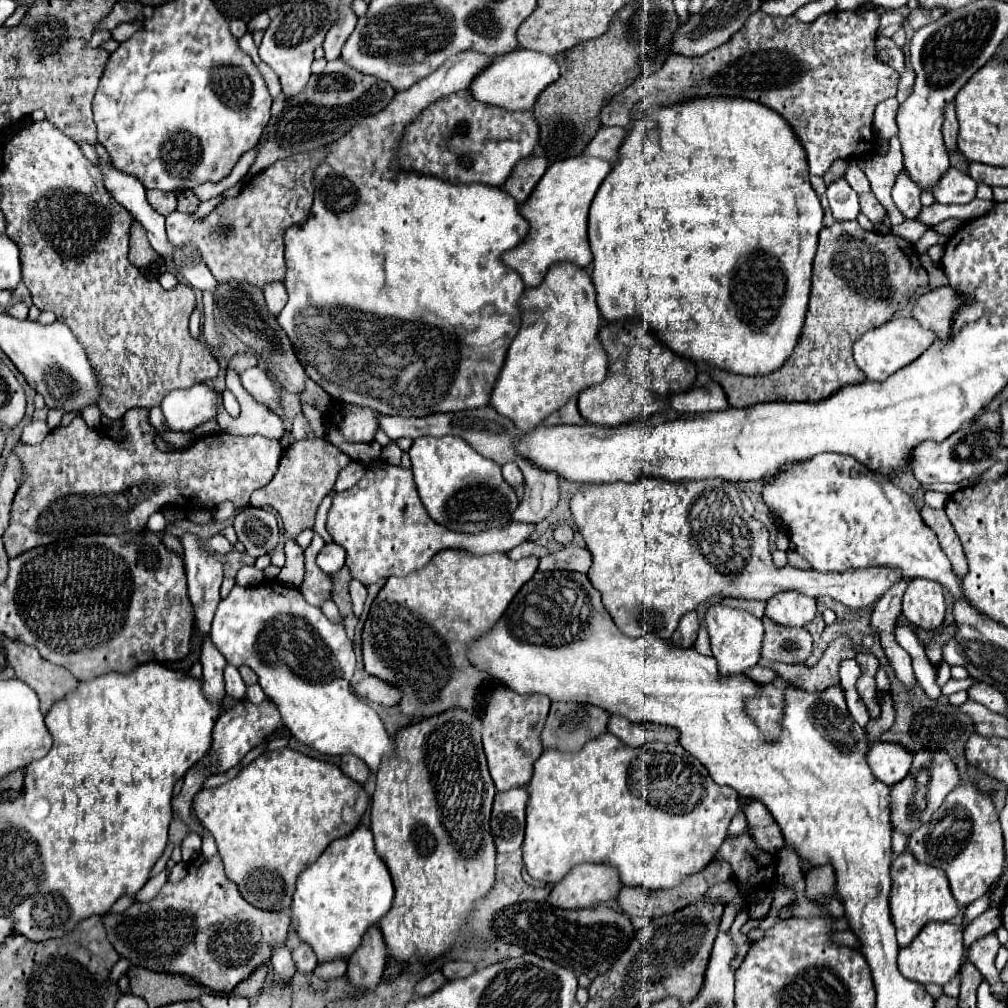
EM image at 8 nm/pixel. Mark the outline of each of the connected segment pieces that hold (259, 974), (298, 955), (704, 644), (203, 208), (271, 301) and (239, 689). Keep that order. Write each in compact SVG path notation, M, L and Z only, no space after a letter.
M259 965L247 979L243 979L233 989L233 995L241 995L241 997L247 997L247 999L253 999L253 997L257 997L261 993L261 989L265 985L265 979L267 979L267 967Z
M299 943L293 949L293 961L297 971L313 971L317 967L317 957L313 953L313 949L307 943Z
M701 625L699 629L699 635L695 639L695 645L693 645L701 655L711 655L711 647L709 647L709 633L705 631L705 625Z
M222 195L219 197L215 197L215 199L211 199L211 201L205 201L205 203L199 203L199 207L195 209L195 213L191 213L191 217L193 219L197 219L197 221L201 221L201 219L205 219L213 209L215 209L215 205L219 203L219 201L223 201Z
M267 283L263 293L265 293L267 309L277 317L277 315L281 313L281 309L285 307L285 303L287 303L287 291L285 291L285 285L283 285L283 283Z
M233 665L225 667L225 691L229 697L235 697L235 699L245 697L245 683L243 683L237 667L233 667Z

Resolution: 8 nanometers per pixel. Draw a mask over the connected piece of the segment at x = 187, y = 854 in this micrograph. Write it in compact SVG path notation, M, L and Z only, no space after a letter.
M189 833L183 843L181 843L181 849L183 849L183 861L191 861L195 857L199 857L201 853L201 837L195 835L195 833Z

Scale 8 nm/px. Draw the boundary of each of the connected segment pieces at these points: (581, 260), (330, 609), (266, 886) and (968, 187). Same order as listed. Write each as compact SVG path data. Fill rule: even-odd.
M569 157L555 161L525 203L519 203L519 213L529 223L529 233L517 247L503 253L501 261L515 269L527 287L535 287L543 281L547 269L553 263L573 261L581 267L591 263L591 249L587 241L587 213L591 199L595 197L601 181L611 171L611 163L597 157Z
M327 601L327 603L321 607L321 611L325 613L327 619L331 619L331 621L343 625L343 617L341 617L341 613L339 613L339 609L337 609L337 605L335 605L333 601Z
M285 747L267 755L263 753L245 765L235 779L215 789L201 789L193 799L193 813L215 839L219 855L225 863L227 879L237 885L243 899L257 909L287 911L301 871L305 871L333 839L353 831L359 825L367 805L369 797L363 787L345 777L337 765Z
M949 167L943 177L931 187L937 203L969 203L975 199L977 183L957 167Z

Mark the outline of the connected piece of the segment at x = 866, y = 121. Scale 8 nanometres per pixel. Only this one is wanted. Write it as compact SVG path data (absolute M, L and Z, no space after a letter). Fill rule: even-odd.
M757 11L749 17L749 23L745 23L745 27L729 39L729 43L705 53L703 57L669 57L659 71L633 81L601 109L599 119L603 125L619 125L629 129L633 123L631 111L641 99L653 99L659 105L683 103L709 95L753 99L777 111L793 127L807 151L811 175L823 177L835 159L857 159L873 151L873 111L881 101L895 97L897 93L897 71L879 61L875 53L877 25L877 11L867 11L863 15L857 15L855 11L829 11L813 23L801 23L793 17L773 17Z

